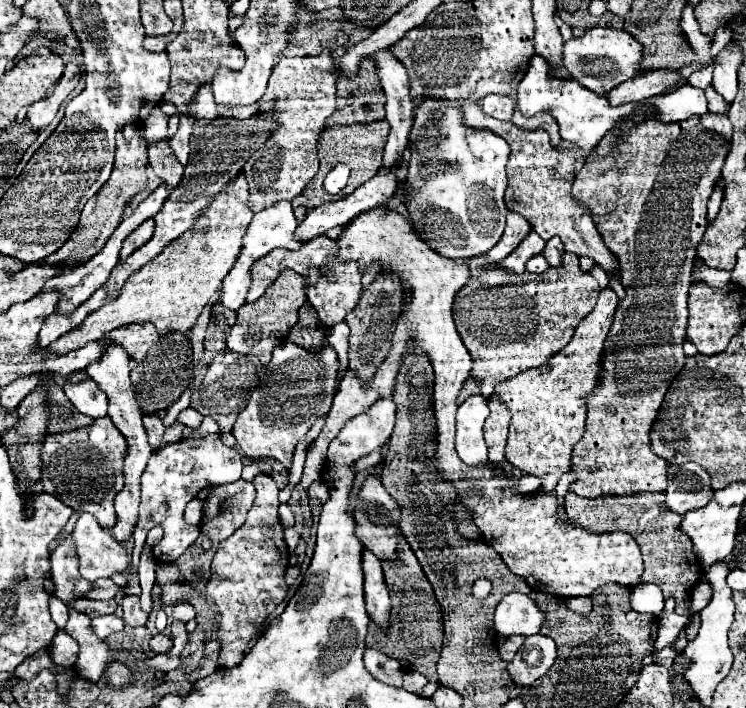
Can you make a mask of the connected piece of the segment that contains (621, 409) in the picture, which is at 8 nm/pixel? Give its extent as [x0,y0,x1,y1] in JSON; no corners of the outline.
[570,116,730,496]

